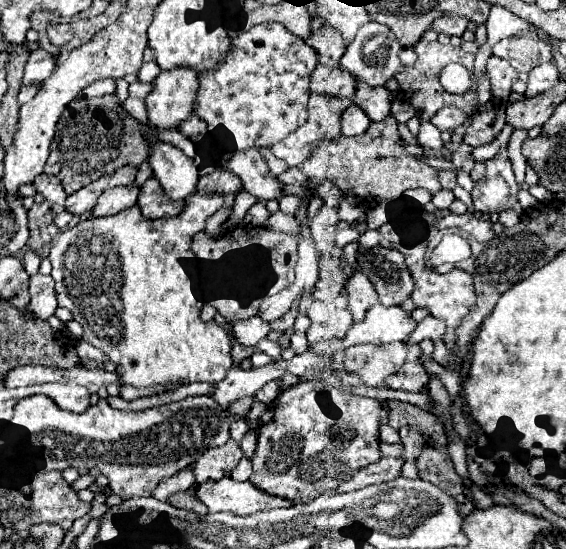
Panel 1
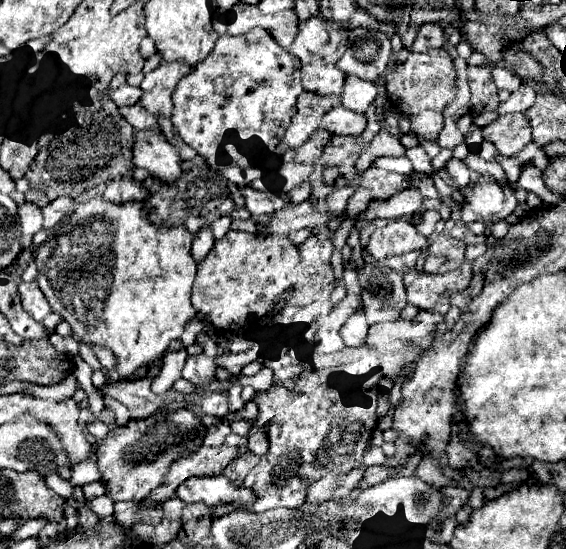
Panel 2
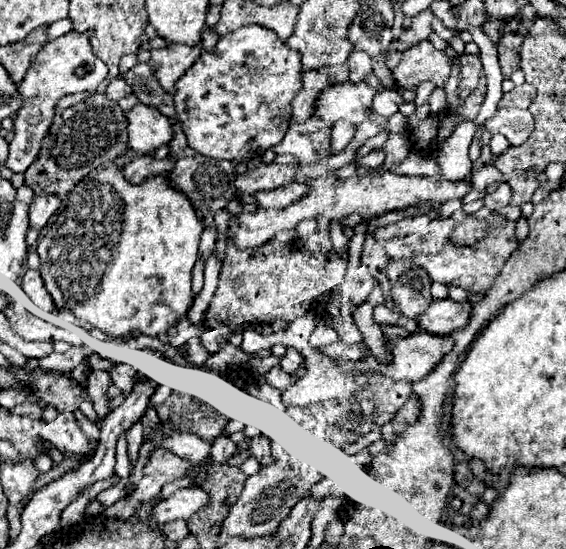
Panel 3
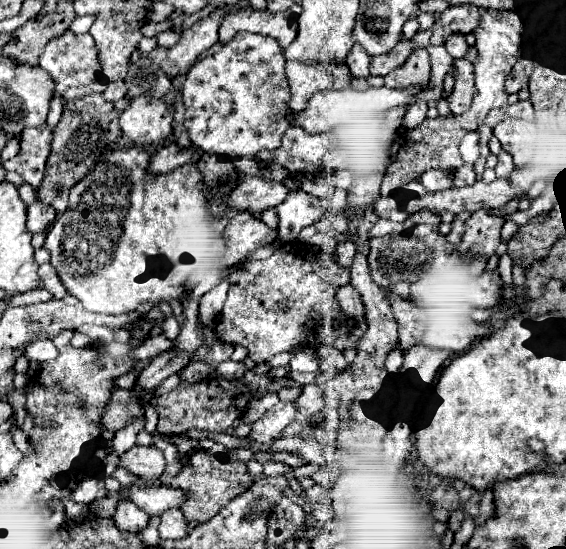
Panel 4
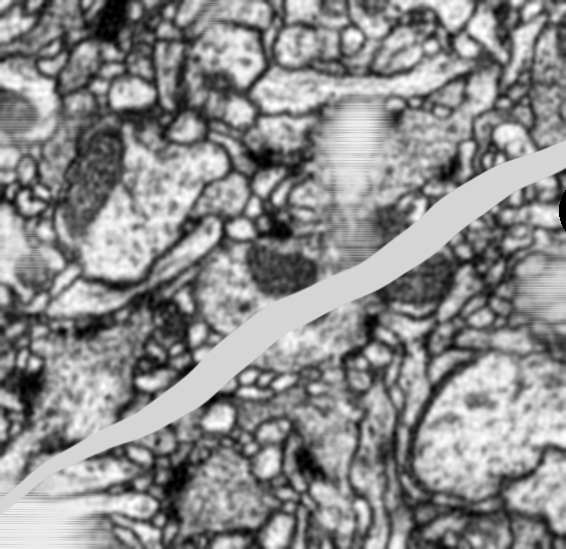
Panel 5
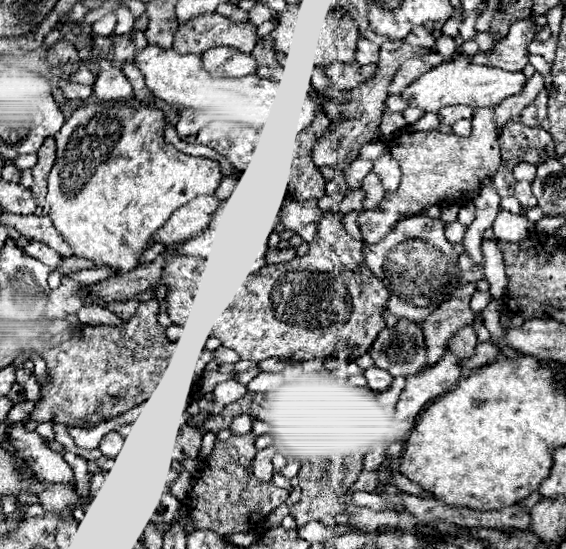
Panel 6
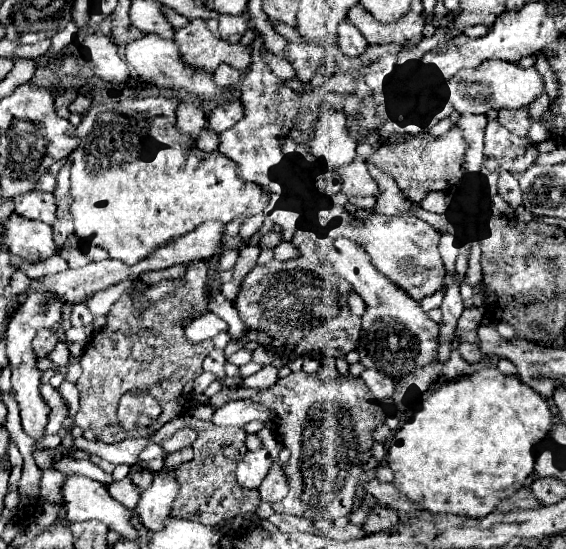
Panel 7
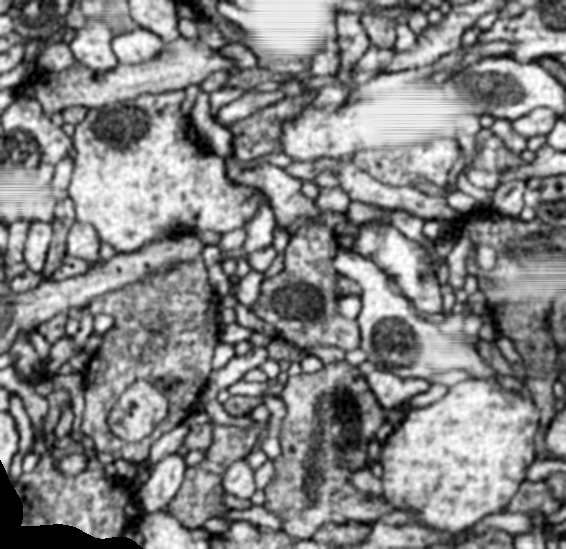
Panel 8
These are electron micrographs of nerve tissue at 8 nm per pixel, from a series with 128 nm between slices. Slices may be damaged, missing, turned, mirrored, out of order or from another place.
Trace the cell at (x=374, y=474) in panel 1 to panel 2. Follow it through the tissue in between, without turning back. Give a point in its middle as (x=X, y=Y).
(x=324, y=489)

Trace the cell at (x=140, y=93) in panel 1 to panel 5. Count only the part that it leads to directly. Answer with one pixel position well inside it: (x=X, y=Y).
(x=101, y=87)

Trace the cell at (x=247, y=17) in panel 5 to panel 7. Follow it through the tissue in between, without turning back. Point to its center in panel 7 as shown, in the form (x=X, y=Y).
(x=195, y=40)

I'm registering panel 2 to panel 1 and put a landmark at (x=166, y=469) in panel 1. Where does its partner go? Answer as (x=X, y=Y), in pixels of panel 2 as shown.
(x=158, y=475)

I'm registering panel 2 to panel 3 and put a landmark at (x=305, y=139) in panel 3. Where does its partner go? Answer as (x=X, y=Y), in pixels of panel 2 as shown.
(x=300, y=151)

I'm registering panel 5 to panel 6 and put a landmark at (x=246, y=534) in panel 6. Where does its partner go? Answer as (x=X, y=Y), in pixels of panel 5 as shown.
(x=236, y=541)

